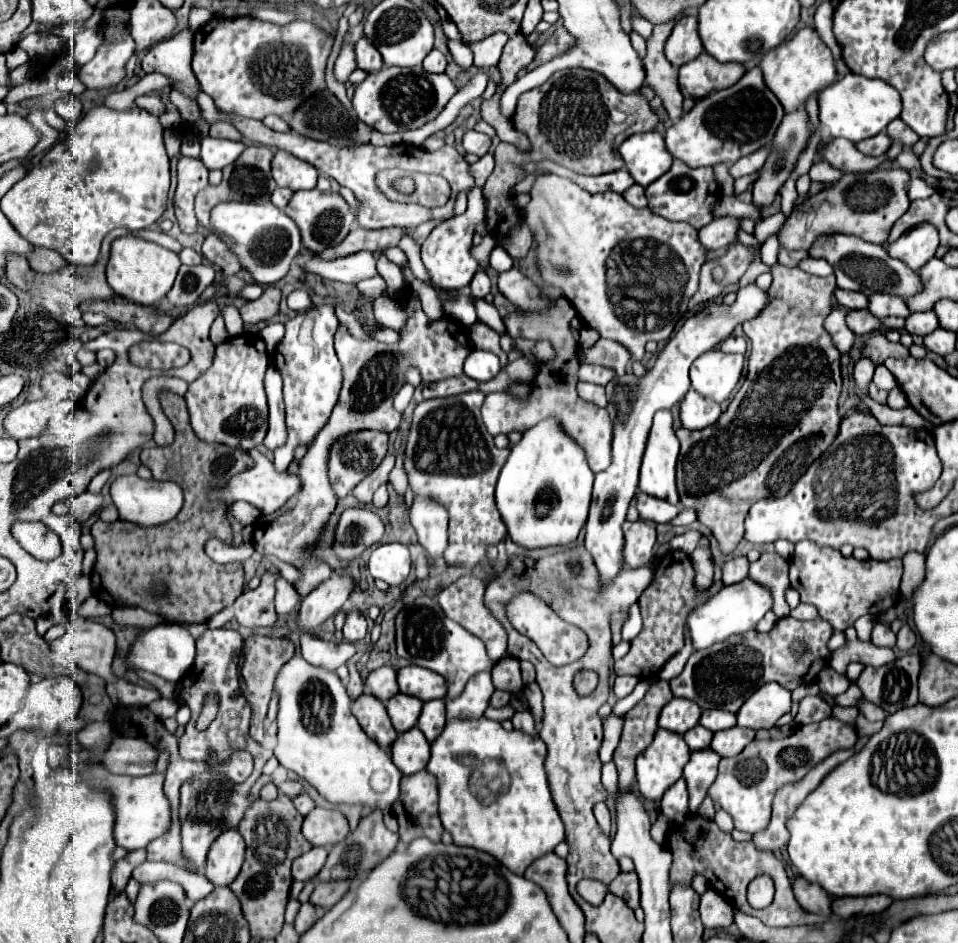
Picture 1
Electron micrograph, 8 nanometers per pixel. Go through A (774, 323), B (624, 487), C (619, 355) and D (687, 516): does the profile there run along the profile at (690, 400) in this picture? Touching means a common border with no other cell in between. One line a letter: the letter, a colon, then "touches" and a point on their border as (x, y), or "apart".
A: touches (704, 427)
B: touches (685, 394)
C: apart
D: apart

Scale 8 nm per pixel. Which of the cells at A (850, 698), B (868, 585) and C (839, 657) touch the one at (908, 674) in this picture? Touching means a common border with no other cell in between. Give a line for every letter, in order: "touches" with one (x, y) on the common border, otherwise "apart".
A: touches (859, 689)
B: apart
C: touches (881, 665)

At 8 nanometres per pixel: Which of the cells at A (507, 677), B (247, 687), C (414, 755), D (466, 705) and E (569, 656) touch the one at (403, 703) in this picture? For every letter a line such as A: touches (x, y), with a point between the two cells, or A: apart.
A: apart
B: apart
C: touches (406, 731)
D: apart
E: apart

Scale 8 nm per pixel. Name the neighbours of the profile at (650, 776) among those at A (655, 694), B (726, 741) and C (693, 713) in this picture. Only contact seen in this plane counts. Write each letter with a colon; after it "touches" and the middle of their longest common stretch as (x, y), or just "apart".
A: touches (639, 754)
B: apart
C: touches (670, 731)

